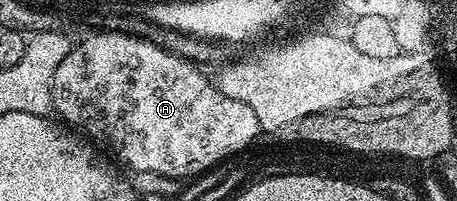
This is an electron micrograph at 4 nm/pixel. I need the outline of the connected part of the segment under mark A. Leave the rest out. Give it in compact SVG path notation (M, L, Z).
M100 30L88 35L80 45L77 43L70 48L54 72L52 107L65 125L81 128L76 130L85 137L93 136L88 138L101 149L109 148L126 167L132 168L133 173L153 171L177 178L196 176L222 163L227 156L238 155L261 135L254 110L250 110L246 102L226 98L209 77L207 80L203 76L205 73L197 65L124 32Z

